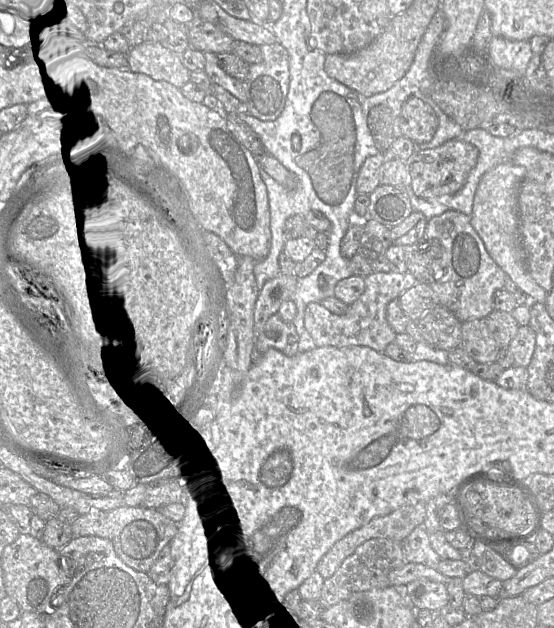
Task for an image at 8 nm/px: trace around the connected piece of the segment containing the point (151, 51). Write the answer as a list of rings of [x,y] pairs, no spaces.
[[[142,42],[129,50],[127,69],[142,73],[155,81],[166,81],[182,88],[190,81],[191,72],[181,62],[181,55],[175,54],[160,43]]]

